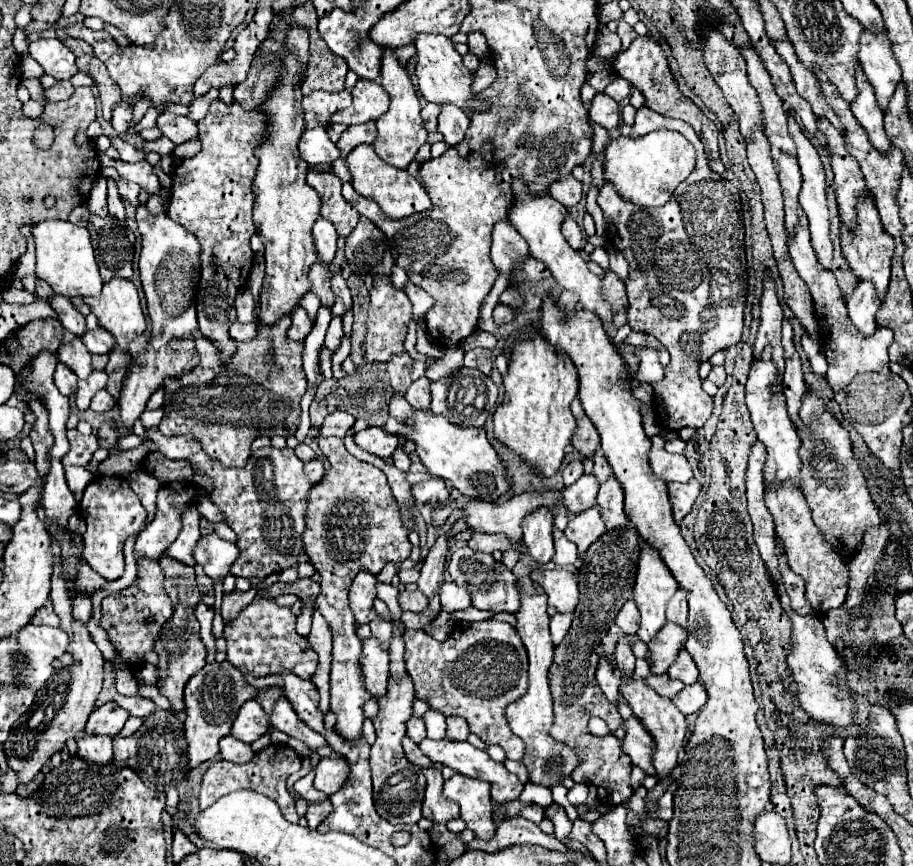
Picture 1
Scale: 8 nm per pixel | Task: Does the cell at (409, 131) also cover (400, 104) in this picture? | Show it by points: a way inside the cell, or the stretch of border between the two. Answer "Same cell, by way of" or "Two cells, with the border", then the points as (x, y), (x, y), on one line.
Same cell, by way of (404, 118)

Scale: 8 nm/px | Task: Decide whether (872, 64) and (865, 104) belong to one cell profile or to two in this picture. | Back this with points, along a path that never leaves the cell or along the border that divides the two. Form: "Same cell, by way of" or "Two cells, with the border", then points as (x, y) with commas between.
Two cells, with the border (860, 67), (863, 69), (869, 84), (874, 88), (879, 108), (884, 113)

